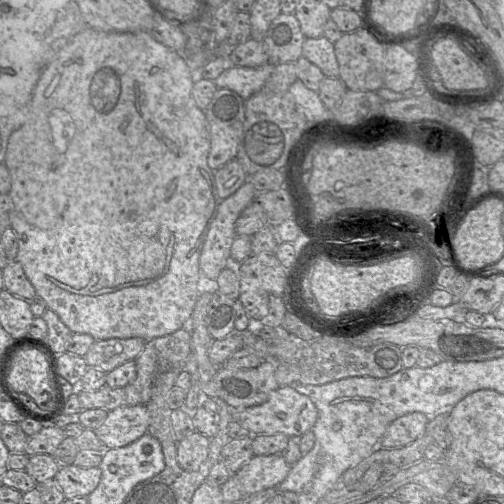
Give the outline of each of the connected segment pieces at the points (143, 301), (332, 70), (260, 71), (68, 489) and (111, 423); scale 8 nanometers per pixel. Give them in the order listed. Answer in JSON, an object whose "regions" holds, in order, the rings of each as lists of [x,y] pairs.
{"regions":[[[[87,27],[71,38],[59,51],[57,57],[45,66],[34,89],[28,117],[25,123],[10,136],[4,163],[9,169],[11,176],[11,189],[8,195],[12,200],[10,227],[14,230],[18,238],[18,256],[16,261],[22,265],[27,278],[35,288],[37,297],[45,302],[48,309],[51,309],[59,316],[72,333],[89,334],[96,341],[110,338],[132,337],[139,337],[145,341],[149,341],[157,337],[172,334],[187,326],[189,323],[197,299],[202,294],[202,287],[204,287],[203,275],[199,266],[200,254],[210,225],[216,217],[219,205],[222,201],[217,193],[214,171],[208,165],[208,154],[210,151],[208,123],[204,111],[197,107],[192,96],[192,87],[194,83],[195,73],[191,65],[185,59],[183,53],[177,53],[161,44],[155,40],[149,32],[104,32]]],[[[324,36],[305,38],[302,56],[316,65],[325,77],[339,78],[339,67],[335,56],[334,43]]],[[[270,63],[254,68],[229,66],[214,80],[214,83],[218,89],[230,89],[247,100],[263,88],[274,67]]],[[[75,465],[64,466],[54,476],[66,499],[87,497],[98,486],[102,471],[99,467],[82,468]]],[[[146,405],[121,406],[109,411],[94,432],[106,449],[121,448],[146,434],[149,425]]]]}

